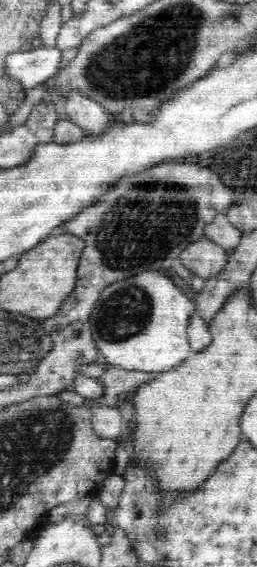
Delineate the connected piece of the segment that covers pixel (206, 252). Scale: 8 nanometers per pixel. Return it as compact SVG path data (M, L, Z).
M204 235L186 247L178 261L181 261L192 275L206 280L221 271L228 263L229 256L227 250Z

